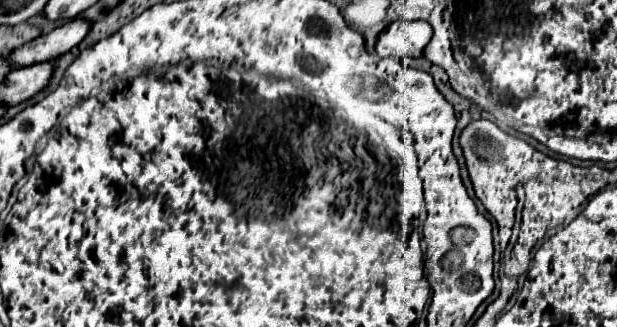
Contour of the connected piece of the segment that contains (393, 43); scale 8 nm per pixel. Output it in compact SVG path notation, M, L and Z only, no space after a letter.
M398 20L380 32L376 42L376 52L382 58L384 56L420 58L430 38L432 38L432 28L428 22Z

